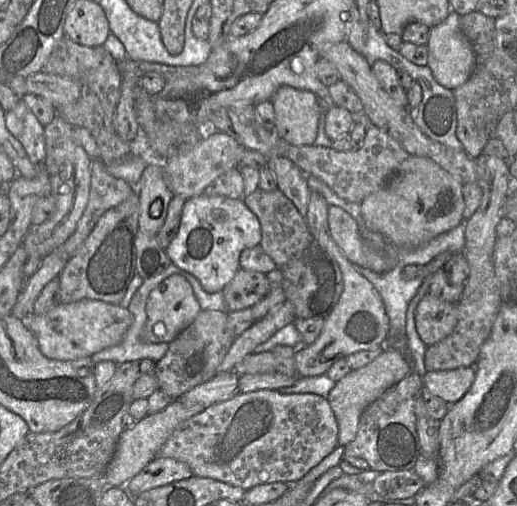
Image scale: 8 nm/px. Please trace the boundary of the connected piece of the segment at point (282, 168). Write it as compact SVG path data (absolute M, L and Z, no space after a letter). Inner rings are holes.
M268 158L267 166L276 178L277 189L289 198L305 218L309 206L310 189L307 178L288 158Z

